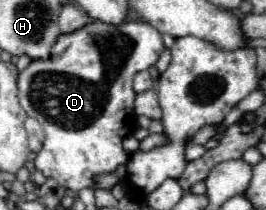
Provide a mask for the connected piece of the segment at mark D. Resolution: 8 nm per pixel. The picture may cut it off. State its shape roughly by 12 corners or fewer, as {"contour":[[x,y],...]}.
{"contour":[[146,21],[60,35],[18,75],[44,177],[80,191],[126,163]]}

